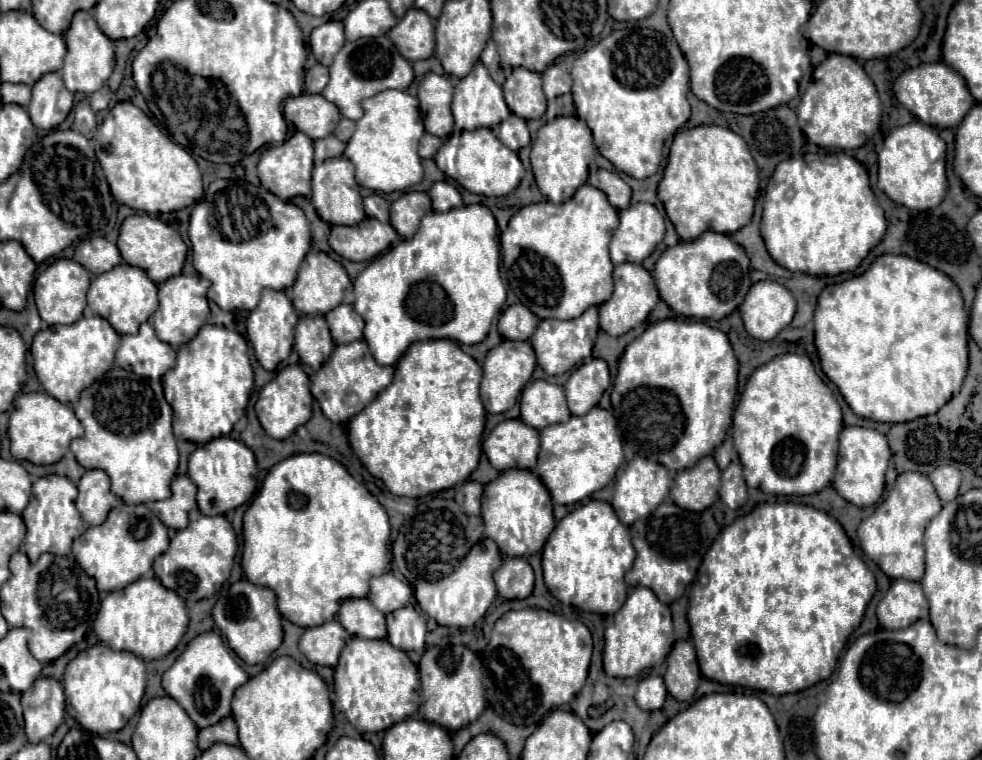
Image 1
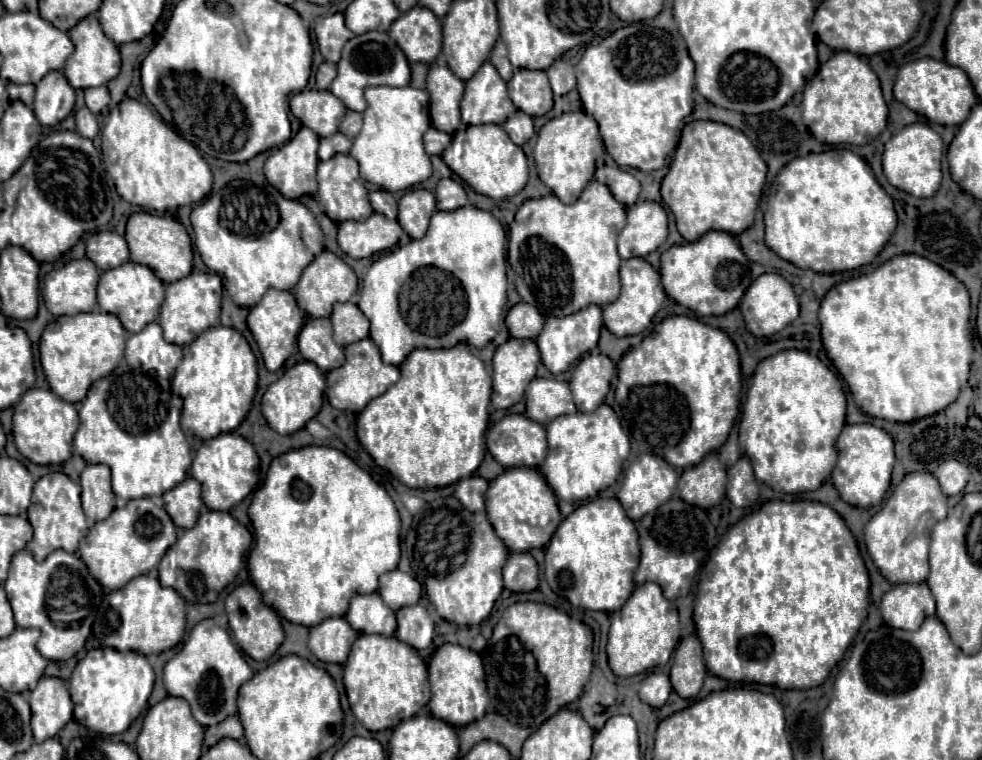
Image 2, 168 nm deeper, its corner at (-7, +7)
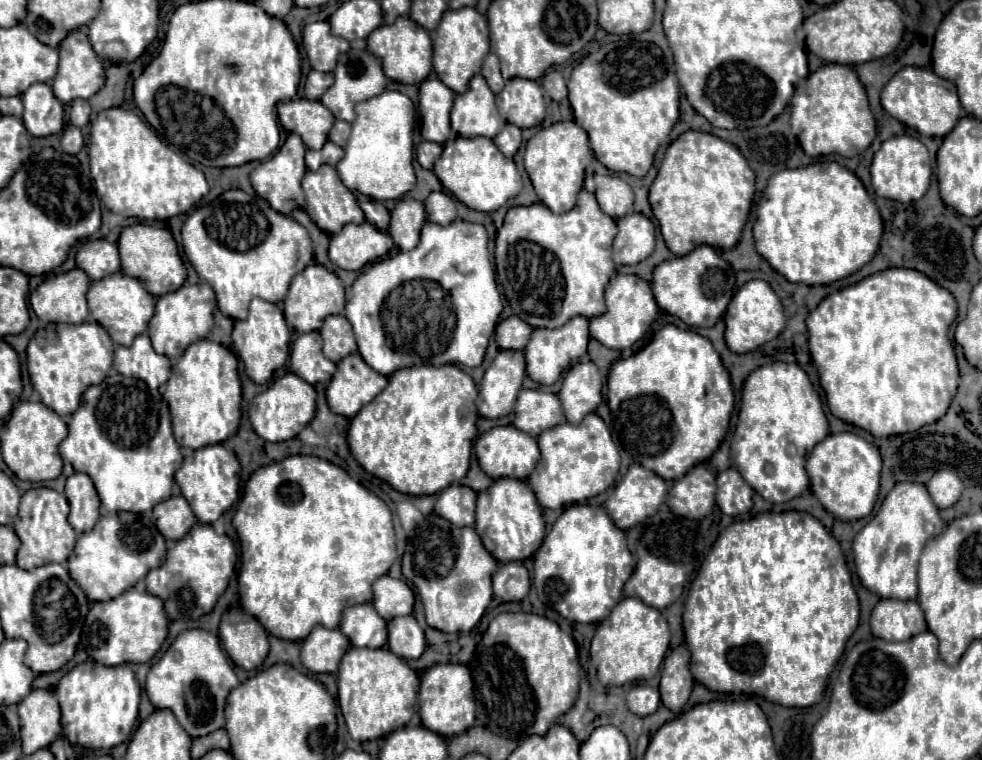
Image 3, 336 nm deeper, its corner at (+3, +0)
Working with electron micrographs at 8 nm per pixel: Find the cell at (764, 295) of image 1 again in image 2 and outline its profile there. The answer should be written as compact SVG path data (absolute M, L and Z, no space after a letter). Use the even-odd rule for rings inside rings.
M762 274L746 290L746 296L740 302L740 312L744 316L746 330L752 336L768 338L798 318L798 298L792 286L780 274Z

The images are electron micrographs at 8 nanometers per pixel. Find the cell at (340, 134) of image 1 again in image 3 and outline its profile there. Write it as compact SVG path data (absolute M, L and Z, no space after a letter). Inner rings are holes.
M336 121L334 127L332 127L332 131L330 131L330 135L328 135L328 139L330 139L332 143L344 147L344 143L348 141L348 135L350 135L350 123L346 123L346 121Z

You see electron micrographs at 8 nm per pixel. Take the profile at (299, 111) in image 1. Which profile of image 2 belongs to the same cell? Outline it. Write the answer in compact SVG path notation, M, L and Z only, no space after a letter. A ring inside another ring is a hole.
M302 90L290 98L290 112L320 138L326 138L338 130L346 106L328 90Z

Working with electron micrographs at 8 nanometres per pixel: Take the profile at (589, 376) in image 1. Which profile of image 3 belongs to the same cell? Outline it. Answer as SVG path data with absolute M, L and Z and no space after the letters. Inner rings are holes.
M576 363L564 375L562 389L558 393L566 421L576 425L588 413L592 413L602 403L602 379L598 367L588 363Z

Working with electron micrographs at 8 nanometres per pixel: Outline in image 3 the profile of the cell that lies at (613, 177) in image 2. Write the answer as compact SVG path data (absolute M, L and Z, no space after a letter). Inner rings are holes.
M596 175L594 195L600 203L600 209L612 219L622 219L634 203L634 193L626 181L616 175Z

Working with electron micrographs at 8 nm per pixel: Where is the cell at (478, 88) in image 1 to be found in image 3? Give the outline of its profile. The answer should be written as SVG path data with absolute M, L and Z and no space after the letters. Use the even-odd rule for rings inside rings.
M478 73L470 79L468 91L456 95L454 107L450 111L452 131L460 137L496 137L502 119L496 109L494 93L490 91L486 79Z

